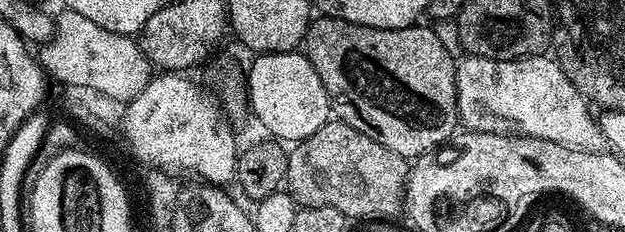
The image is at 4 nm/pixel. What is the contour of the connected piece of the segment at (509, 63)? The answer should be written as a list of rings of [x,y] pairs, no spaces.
[[[469,54],[457,62],[457,117],[465,130],[484,130],[485,118],[505,121],[506,127],[520,132],[527,138],[542,138],[567,148],[602,153],[607,143],[601,131],[598,119],[593,118],[590,103],[567,80],[561,65],[549,56],[530,56],[528,58],[480,58],[478,54]]]

